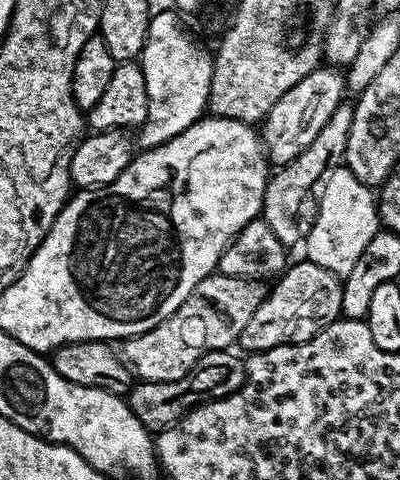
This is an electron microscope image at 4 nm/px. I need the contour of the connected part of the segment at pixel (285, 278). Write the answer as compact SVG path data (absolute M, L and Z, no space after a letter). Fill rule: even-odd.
M301 260L295 266L294 263L287 265L281 277L273 283L275 286L267 293L260 308L256 308L252 320L244 324L240 346L246 352L257 352L308 341L330 322L339 321L342 312L342 283L341 277L307 260Z

